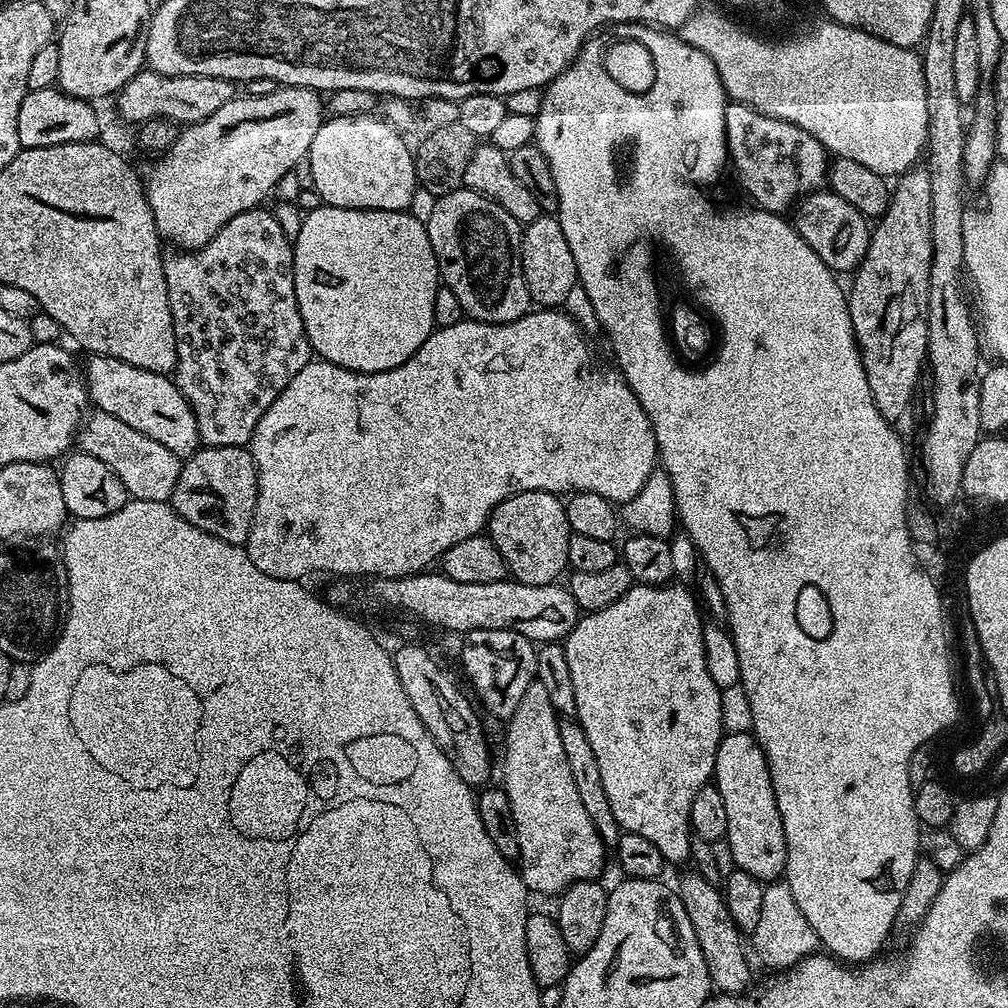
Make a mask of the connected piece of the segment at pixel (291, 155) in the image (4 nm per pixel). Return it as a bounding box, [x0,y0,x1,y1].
[143,86,326,250]

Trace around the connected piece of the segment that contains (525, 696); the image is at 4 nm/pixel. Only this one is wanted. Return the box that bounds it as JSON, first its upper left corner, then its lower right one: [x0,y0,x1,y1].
[502,680,604,897]

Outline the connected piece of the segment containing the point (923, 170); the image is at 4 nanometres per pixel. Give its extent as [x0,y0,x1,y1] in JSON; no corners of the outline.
[846,167,933,422]

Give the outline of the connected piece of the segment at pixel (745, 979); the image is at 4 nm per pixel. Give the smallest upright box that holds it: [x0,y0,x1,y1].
[674,870,752,994]

